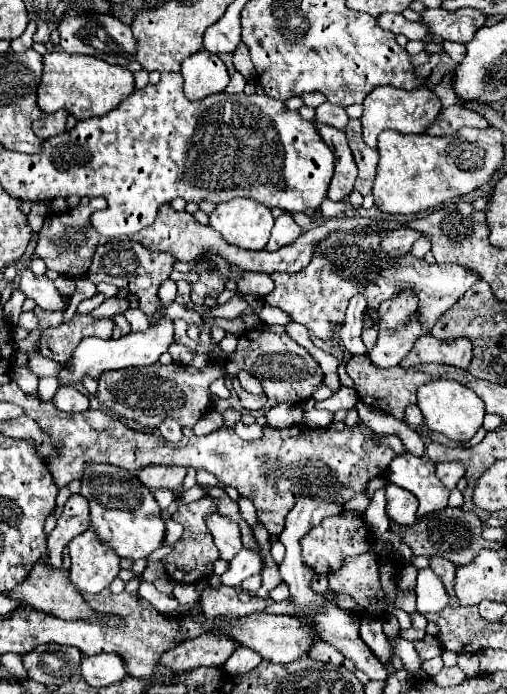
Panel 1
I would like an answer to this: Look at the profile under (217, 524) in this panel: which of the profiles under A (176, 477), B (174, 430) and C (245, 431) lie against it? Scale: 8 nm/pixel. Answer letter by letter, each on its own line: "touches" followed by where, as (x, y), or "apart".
A: apart
B: apart
C: apart

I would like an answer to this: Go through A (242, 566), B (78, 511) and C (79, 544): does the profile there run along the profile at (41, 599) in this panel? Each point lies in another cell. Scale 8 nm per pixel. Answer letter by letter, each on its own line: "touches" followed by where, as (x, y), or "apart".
A: apart
B: touches (51, 562)
C: touches (72, 583)

